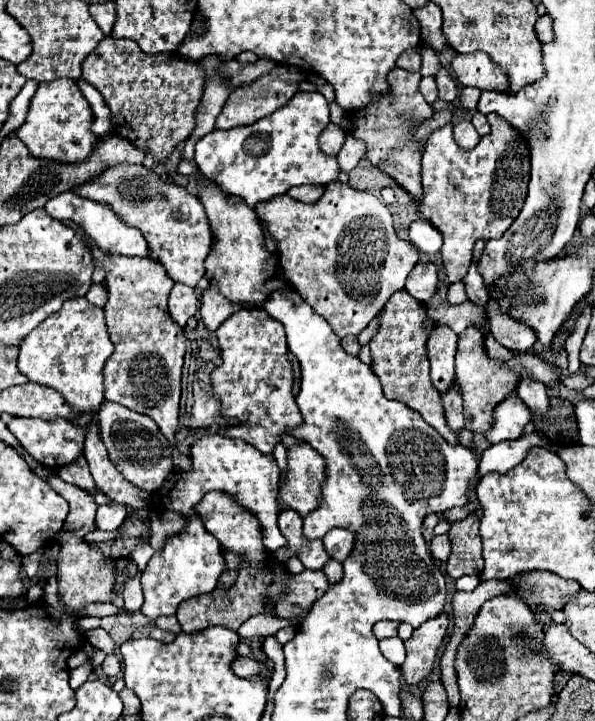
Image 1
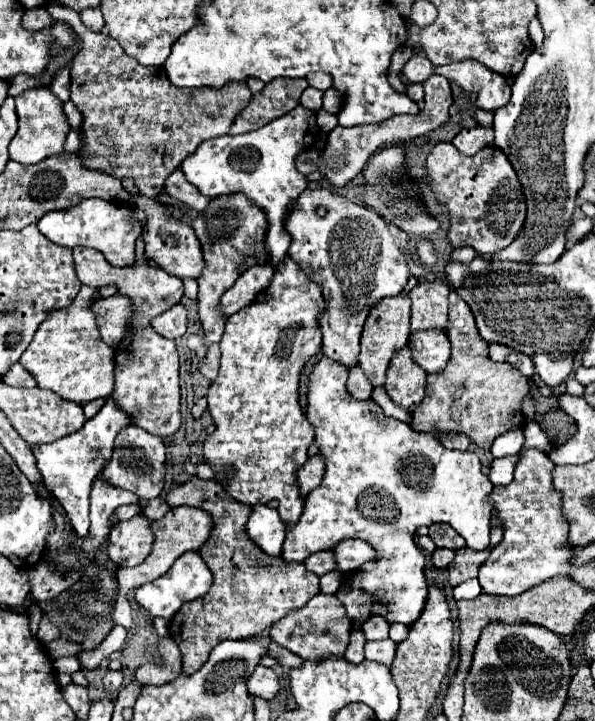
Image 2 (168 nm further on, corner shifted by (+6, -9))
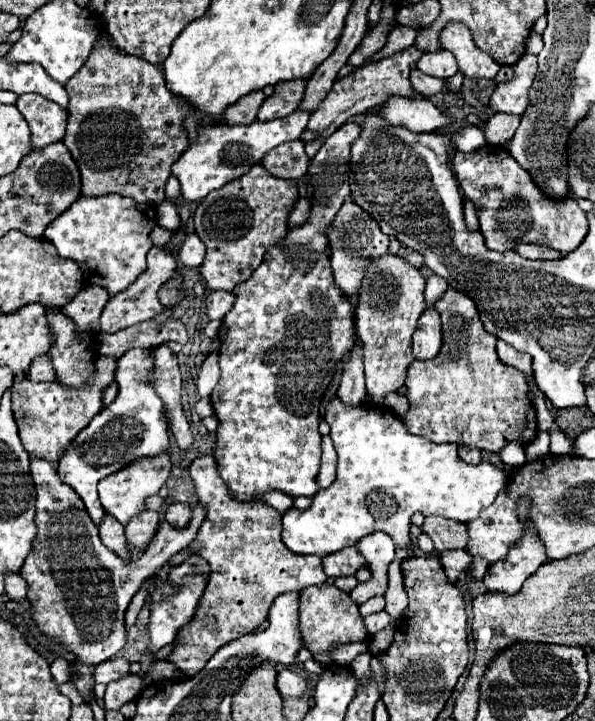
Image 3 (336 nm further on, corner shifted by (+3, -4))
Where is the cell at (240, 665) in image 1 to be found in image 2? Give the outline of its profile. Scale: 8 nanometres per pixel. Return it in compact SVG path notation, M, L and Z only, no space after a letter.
M258 666L254 670L254 674L248 678L246 686L248 686L248 692L252 696L260 696L264 700L272 700L276 696L276 692L278 692L278 678L276 678L272 668Z

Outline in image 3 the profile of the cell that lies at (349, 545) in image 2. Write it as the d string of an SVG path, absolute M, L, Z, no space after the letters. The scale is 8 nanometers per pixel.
M377 531L377 533L371 533L369 537L363 537L357 543L357 549L361 549L361 555L369 561L369 569L373 573L373 579L369 579L367 583L359 583L351 591L351 599L357 605L361 605L369 597L385 595L385 591L387 591L387 567L395 557L395 543L387 533Z

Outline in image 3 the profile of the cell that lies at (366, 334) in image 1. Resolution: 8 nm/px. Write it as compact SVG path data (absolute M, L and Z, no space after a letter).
M385 253L367 265L365 279L359 287L355 311L357 339L363 343L365 383L369 403L383 405L385 395L397 391L405 383L407 367L415 359L411 353L411 335L419 315L425 311L425 277L407 259Z

